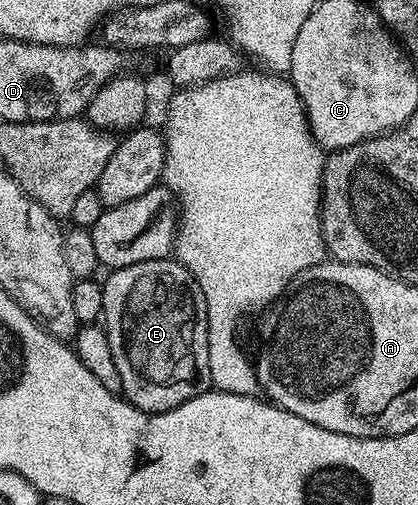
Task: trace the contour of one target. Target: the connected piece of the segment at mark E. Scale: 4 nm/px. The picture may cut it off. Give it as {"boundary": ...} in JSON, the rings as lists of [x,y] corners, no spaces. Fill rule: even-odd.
{"boundary":[[[178,259],[137,262],[106,273],[103,286],[102,327],[107,329],[113,362],[121,374],[122,395],[142,412],[168,412],[212,387],[209,370],[209,322],[205,294],[193,274]]]}

